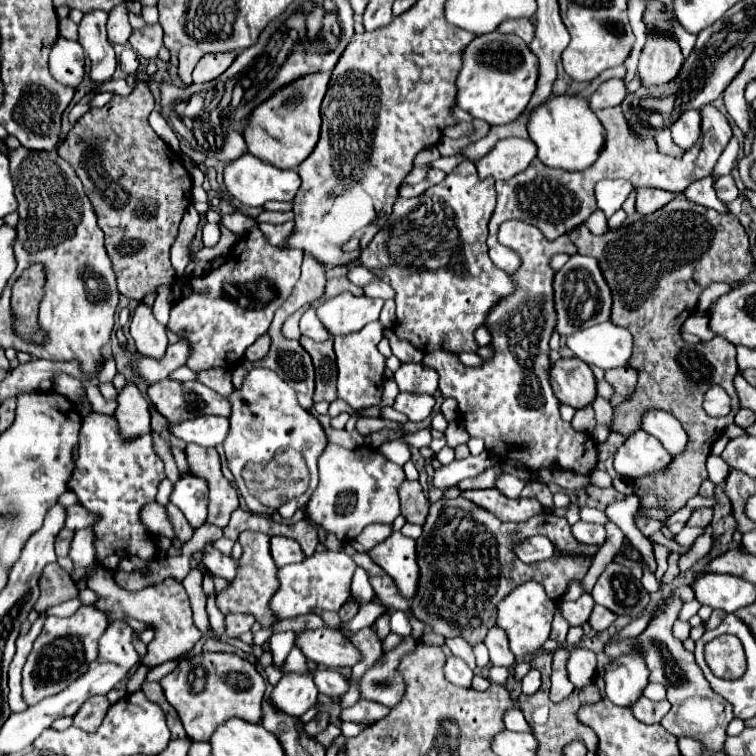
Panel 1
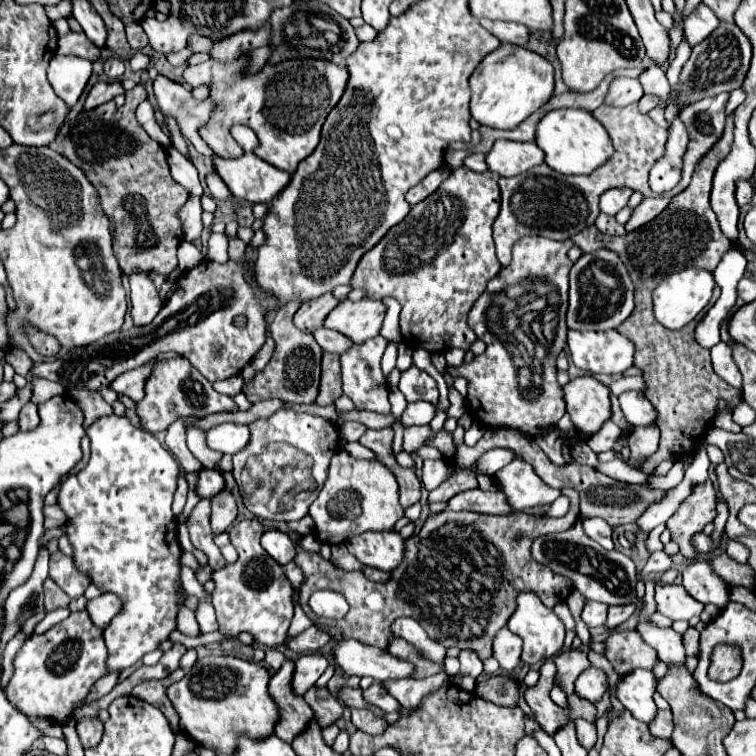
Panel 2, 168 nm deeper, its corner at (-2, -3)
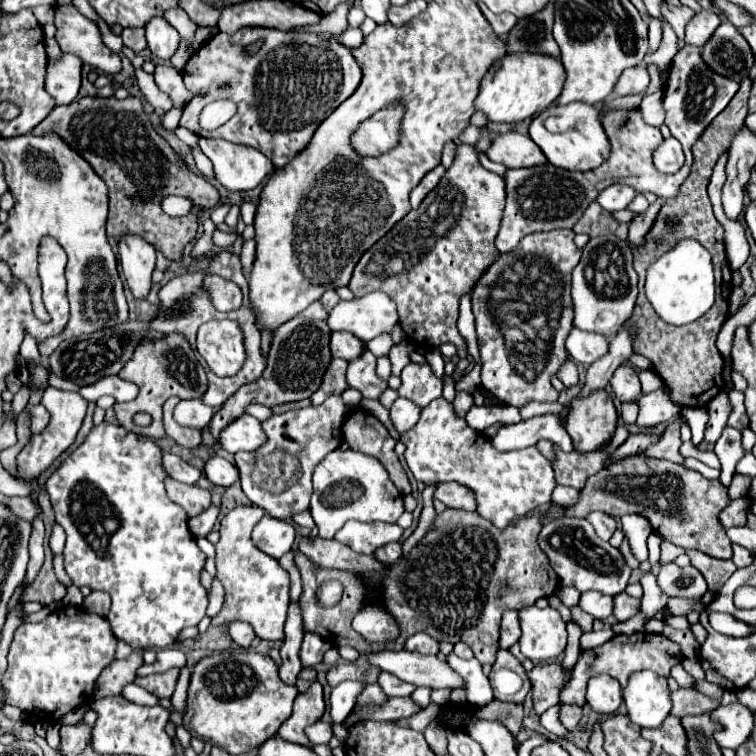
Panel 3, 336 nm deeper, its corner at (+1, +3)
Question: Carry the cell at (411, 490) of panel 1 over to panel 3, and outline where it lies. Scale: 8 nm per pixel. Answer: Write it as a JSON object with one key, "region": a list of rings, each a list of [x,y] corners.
{"region":[[[362,408],[354,410],[350,414],[350,418],[344,422],[342,434],[352,450],[360,450],[364,454],[378,458],[384,464],[384,468],[388,470],[396,488],[404,496],[408,496],[412,492],[410,480],[394,452],[396,440],[388,434],[388,430],[370,412],[366,412]]]}

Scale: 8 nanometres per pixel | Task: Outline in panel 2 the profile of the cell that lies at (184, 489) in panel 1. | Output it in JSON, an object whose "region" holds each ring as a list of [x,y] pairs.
{"region":[[[201,470],[197,480],[197,494],[201,498],[213,498],[217,492],[221,492],[225,486],[225,478],[219,470]]]}

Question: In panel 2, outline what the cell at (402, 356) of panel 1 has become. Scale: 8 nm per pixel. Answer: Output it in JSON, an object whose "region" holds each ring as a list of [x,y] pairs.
{"region":[[[361,298],[359,302],[345,300],[337,304],[325,318],[325,328],[337,330],[351,338],[355,344],[363,344],[369,338],[379,336],[387,306],[377,300]]]}

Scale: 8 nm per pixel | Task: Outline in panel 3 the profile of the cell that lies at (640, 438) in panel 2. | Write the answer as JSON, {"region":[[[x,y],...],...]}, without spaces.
{"region":[[[658,388],[652,394],[644,394],[638,400],[638,406],[640,406],[640,412],[638,412],[636,426],[642,430],[650,430],[654,426],[666,424],[682,412],[682,406],[674,406],[674,402],[666,398],[666,388]]]}

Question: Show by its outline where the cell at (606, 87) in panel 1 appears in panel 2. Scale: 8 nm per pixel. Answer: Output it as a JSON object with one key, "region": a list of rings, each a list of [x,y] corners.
{"region":[[[615,78],[609,86],[605,104],[607,106],[627,106],[627,104],[635,104],[641,100],[643,96],[643,88],[639,80],[633,78]]]}

